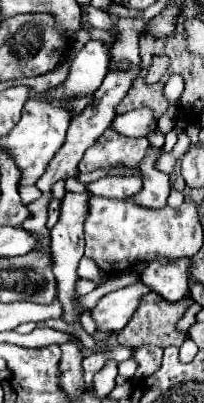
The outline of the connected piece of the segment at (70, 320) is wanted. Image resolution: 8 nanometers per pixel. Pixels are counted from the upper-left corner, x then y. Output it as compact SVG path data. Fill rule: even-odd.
M65 194L65 198L61 202L59 222L51 230L51 256L53 256L53 274L57 280L57 298L63 304L61 320L65 320L67 324L79 324L81 316L85 314L85 310L79 306L79 294L75 292L75 284L79 280L77 266L79 266L79 260L83 258L83 248L85 248L83 222L87 218L85 216L87 214L87 200L89 200L87 194Z

